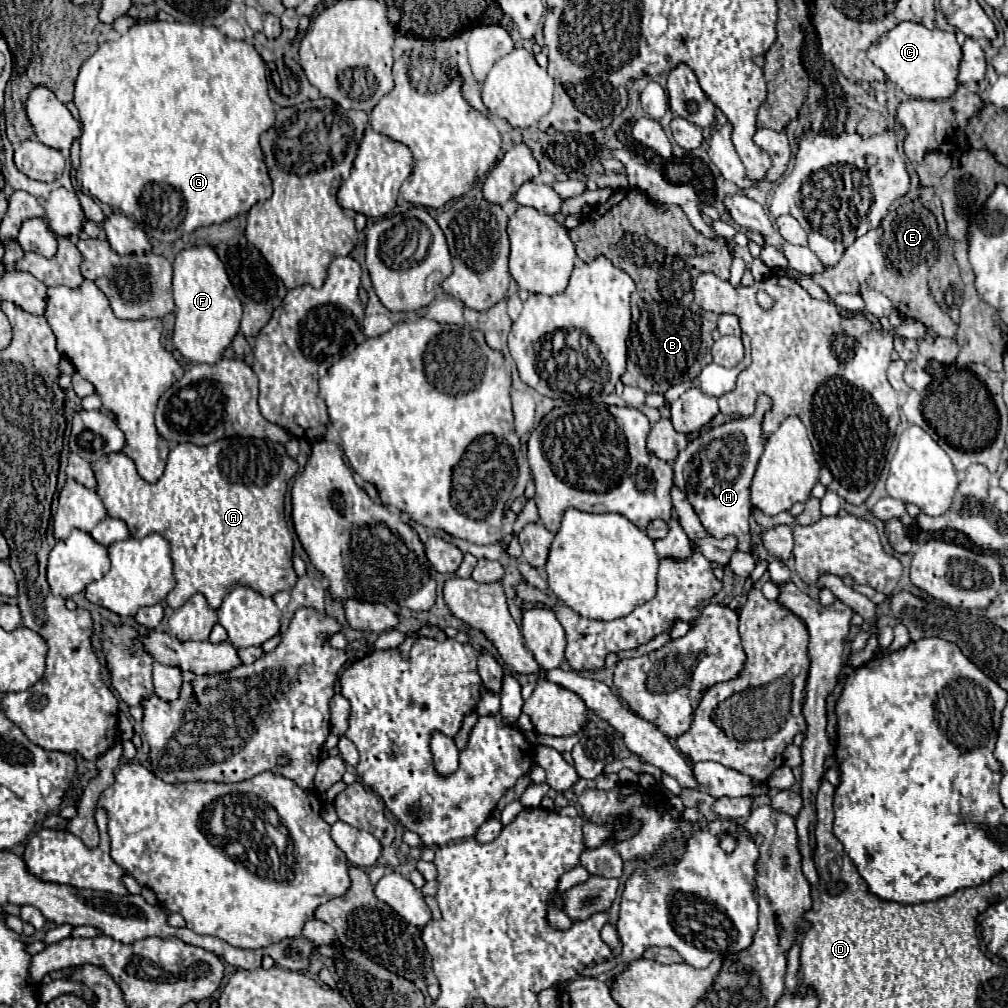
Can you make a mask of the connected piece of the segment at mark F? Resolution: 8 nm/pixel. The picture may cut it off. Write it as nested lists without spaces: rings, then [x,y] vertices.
[[[195,246],[181,250],[173,262],[173,294],[175,294],[175,328],[173,346],[193,364],[217,362],[241,324],[241,302],[227,278],[223,262],[217,258],[211,246]]]

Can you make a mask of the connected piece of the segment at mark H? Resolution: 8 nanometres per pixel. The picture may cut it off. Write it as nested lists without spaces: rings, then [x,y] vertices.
[[[755,410],[749,418],[737,418],[699,434],[673,464],[673,482],[685,492],[705,530],[715,538],[735,536],[739,540],[737,548],[745,552],[751,552],[749,514],[753,506],[749,502],[749,486],[765,446],[765,438],[761,438],[761,418],[763,412]]]

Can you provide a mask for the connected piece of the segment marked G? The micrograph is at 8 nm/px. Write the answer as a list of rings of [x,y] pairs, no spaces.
[[[149,22],[133,26],[127,34],[123,34],[115,42],[105,42],[97,48],[97,52],[81,66],[77,84],[75,84],[75,106],[81,114],[83,132],[80,141],[80,166],[78,178],[85,190],[101,202],[113,206],[115,210],[131,216],[141,226],[153,228],[153,238],[159,242],[175,242],[177,236],[191,234],[201,226],[221,224],[225,220],[235,218],[241,212],[249,212],[249,208],[257,202],[265,202],[271,194],[271,178],[267,174],[267,166],[263,164],[263,152],[259,146],[259,136],[269,130],[275,122],[273,102],[267,96],[267,78],[265,78],[265,62],[257,54],[257,50],[239,40],[231,40],[221,34],[215,26],[197,26],[197,24],[181,24],[181,22]]]

